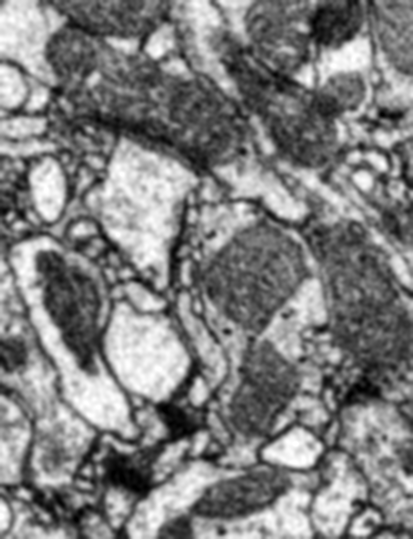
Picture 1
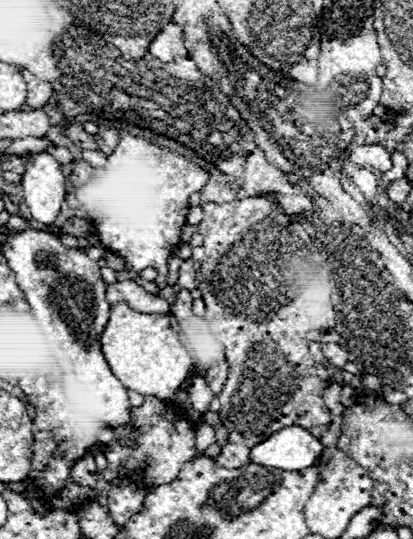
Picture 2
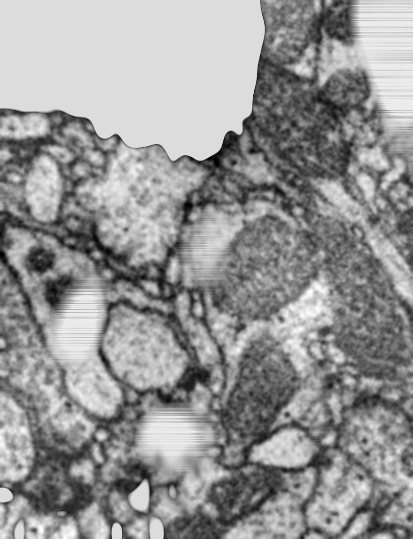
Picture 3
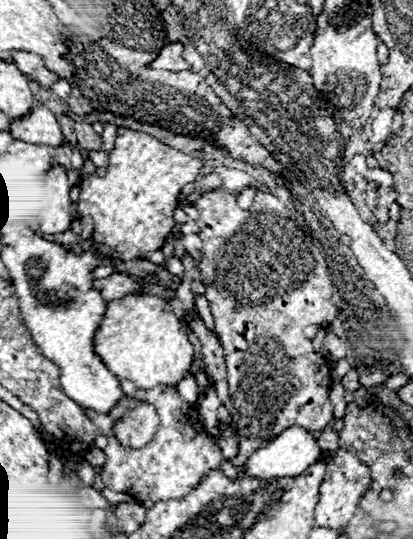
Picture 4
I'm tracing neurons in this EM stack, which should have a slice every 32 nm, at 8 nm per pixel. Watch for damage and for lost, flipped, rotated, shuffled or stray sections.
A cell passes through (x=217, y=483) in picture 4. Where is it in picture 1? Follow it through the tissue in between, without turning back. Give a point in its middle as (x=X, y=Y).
(x=227, y=524)

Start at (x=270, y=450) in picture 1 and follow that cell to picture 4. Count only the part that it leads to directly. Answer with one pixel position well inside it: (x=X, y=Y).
(x=295, y=451)

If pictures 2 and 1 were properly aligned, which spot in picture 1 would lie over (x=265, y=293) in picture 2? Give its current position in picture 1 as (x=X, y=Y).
(x=257, y=295)

